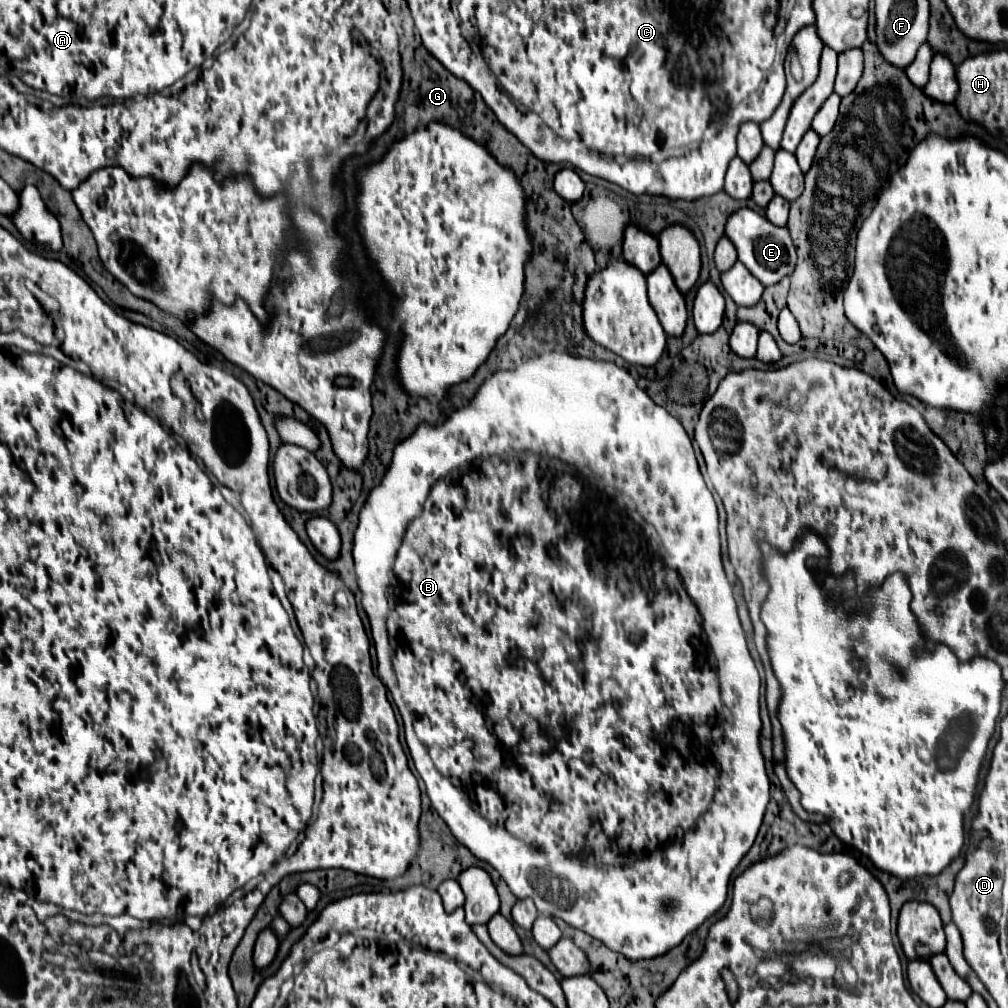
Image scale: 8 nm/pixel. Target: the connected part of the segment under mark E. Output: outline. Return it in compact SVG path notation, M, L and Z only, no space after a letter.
M742 208L734 212L724 228L724 236L734 244L738 252L738 260L752 272L754 278L758 278L764 286L772 286L780 282L782 278L790 276L796 266L796 250L790 238L788 228L778 228L772 222L768 222L764 216L750 208Z

